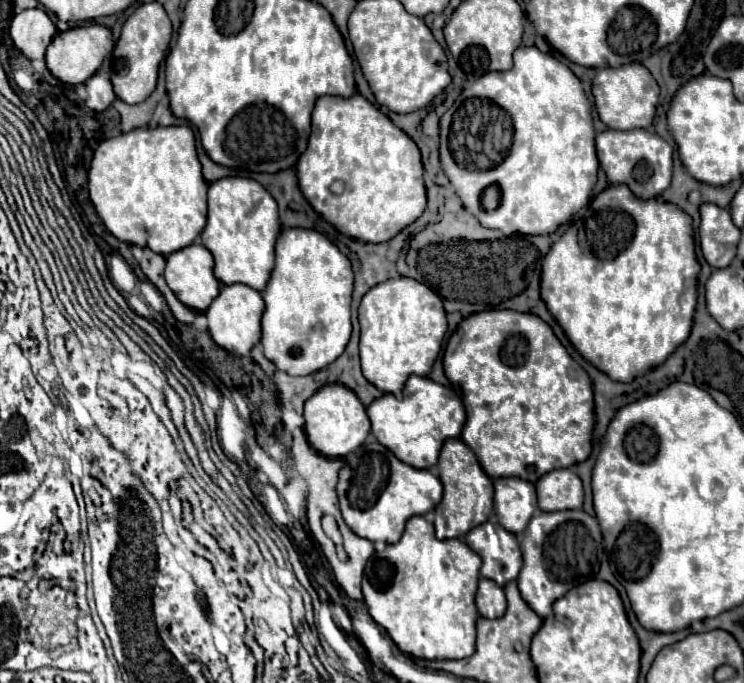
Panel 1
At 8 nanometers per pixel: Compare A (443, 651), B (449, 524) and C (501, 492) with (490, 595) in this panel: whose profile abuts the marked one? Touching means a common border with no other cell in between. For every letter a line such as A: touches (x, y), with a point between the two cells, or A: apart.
A: touches (475, 597)
B: apart
C: apart

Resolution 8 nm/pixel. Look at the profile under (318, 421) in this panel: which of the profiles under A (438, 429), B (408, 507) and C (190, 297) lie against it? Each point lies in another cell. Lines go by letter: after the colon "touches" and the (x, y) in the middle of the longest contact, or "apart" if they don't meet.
A: touches (369, 420)
B: touches (355, 450)
C: apart

